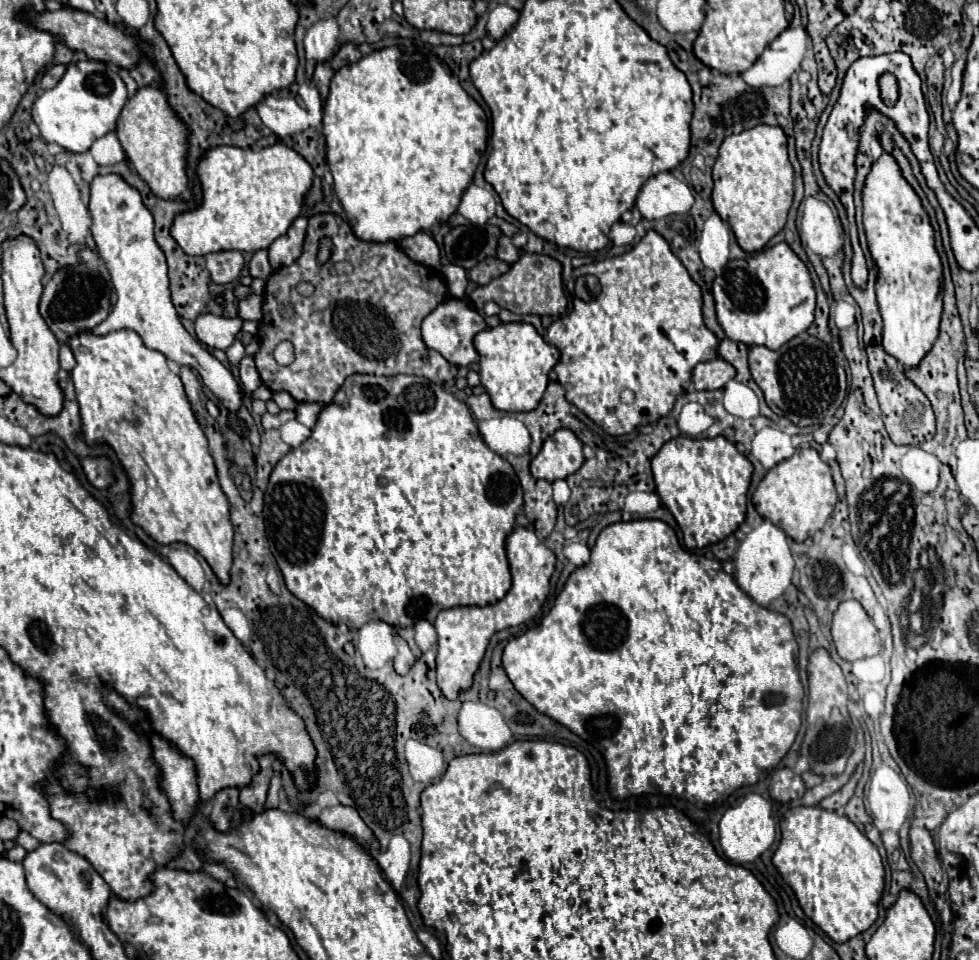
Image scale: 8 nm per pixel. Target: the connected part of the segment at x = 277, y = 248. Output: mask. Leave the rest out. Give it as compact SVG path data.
M298 216L292 222L292 226L288 228L288 232L270 244L268 258L270 258L270 264L274 270L278 270L282 266L290 266L300 258L302 244L306 238L306 224L308 224L308 218Z

